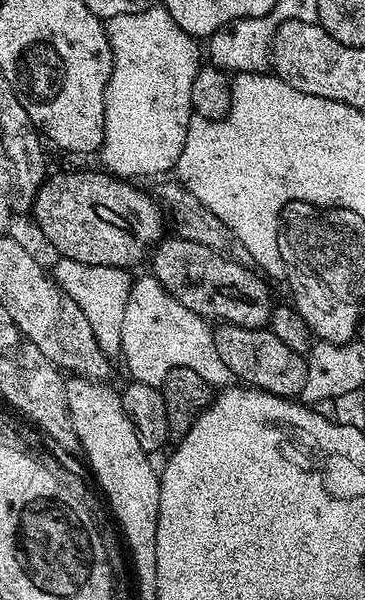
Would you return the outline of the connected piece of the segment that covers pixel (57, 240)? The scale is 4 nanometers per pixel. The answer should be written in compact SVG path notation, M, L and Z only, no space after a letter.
M100 172L46 176L33 200L31 217L37 220L42 235L58 249L61 257L129 271L144 257L146 260L154 246L166 236L167 217L162 206L143 190L136 189L133 186L136 184Z

